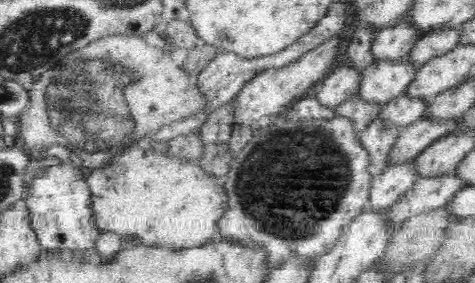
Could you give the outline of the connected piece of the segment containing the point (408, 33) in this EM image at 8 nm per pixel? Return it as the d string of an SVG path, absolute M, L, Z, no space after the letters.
M400 20L397 24L375 33L371 48L373 57L375 60L407 57L426 33L421 27L417 27L415 21Z

